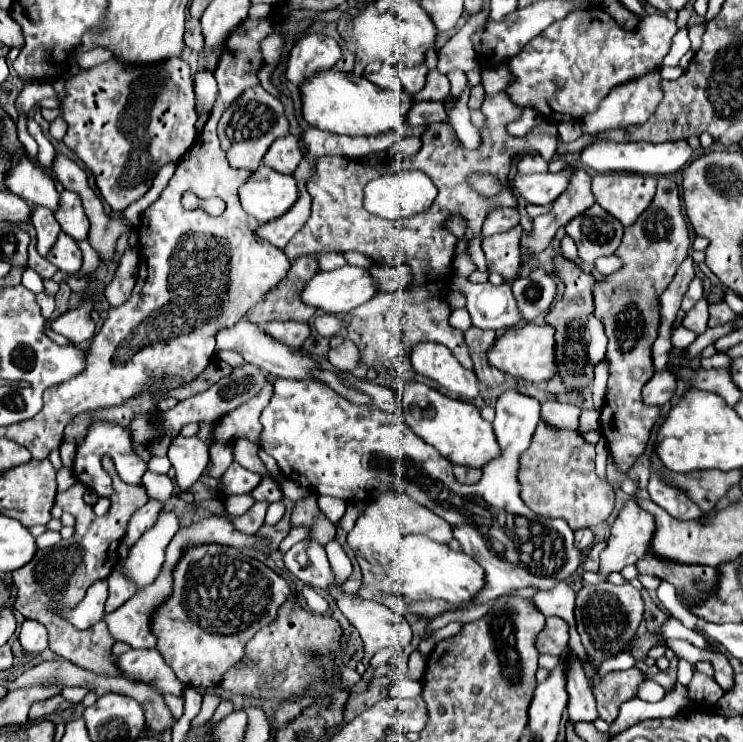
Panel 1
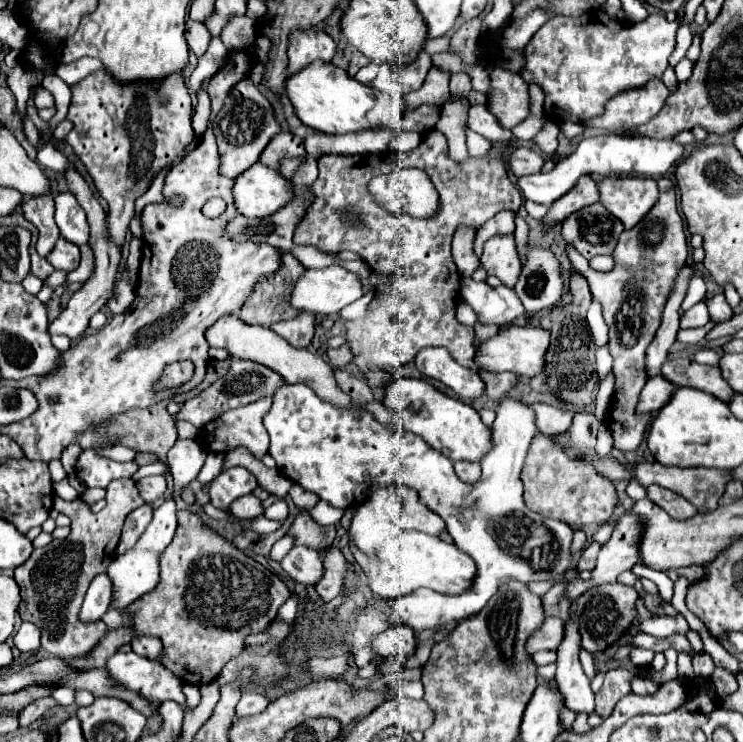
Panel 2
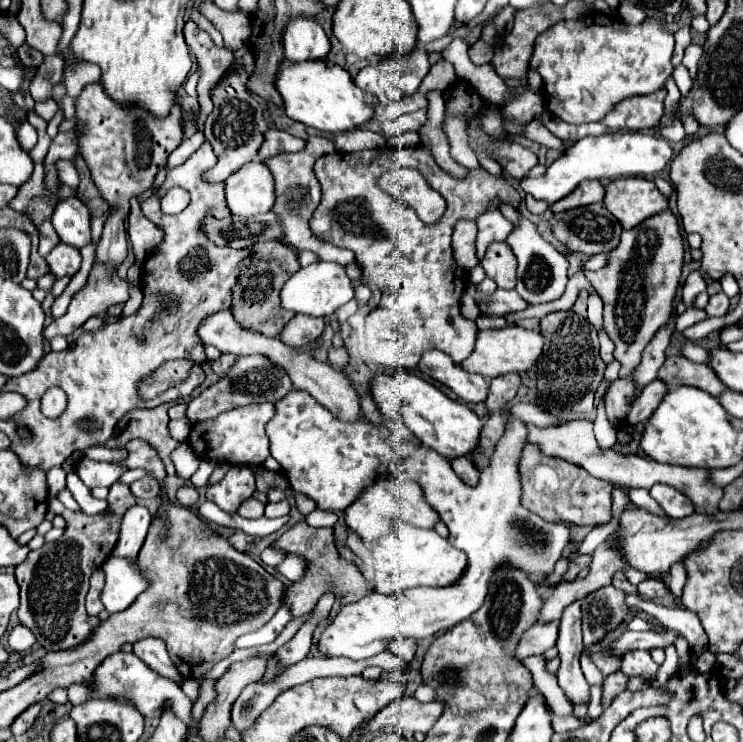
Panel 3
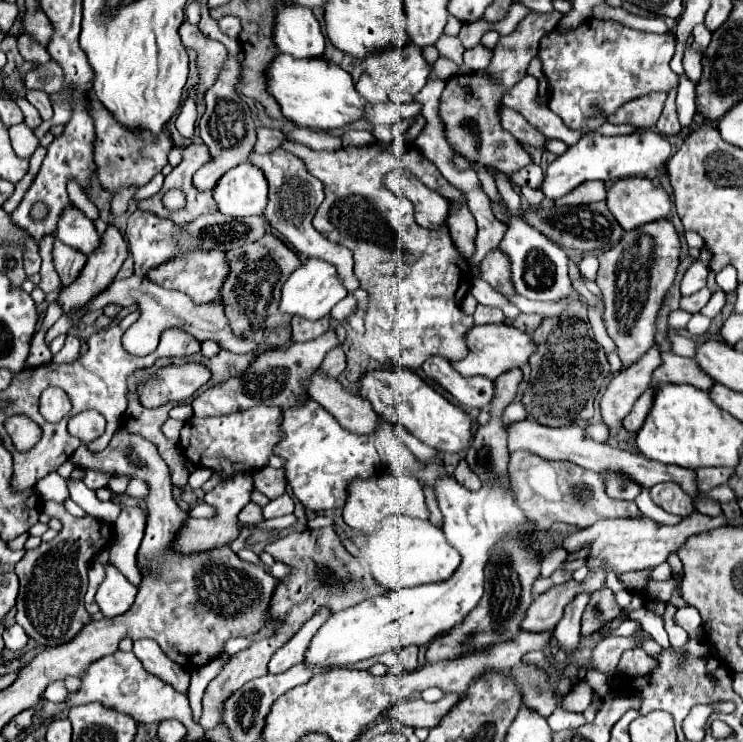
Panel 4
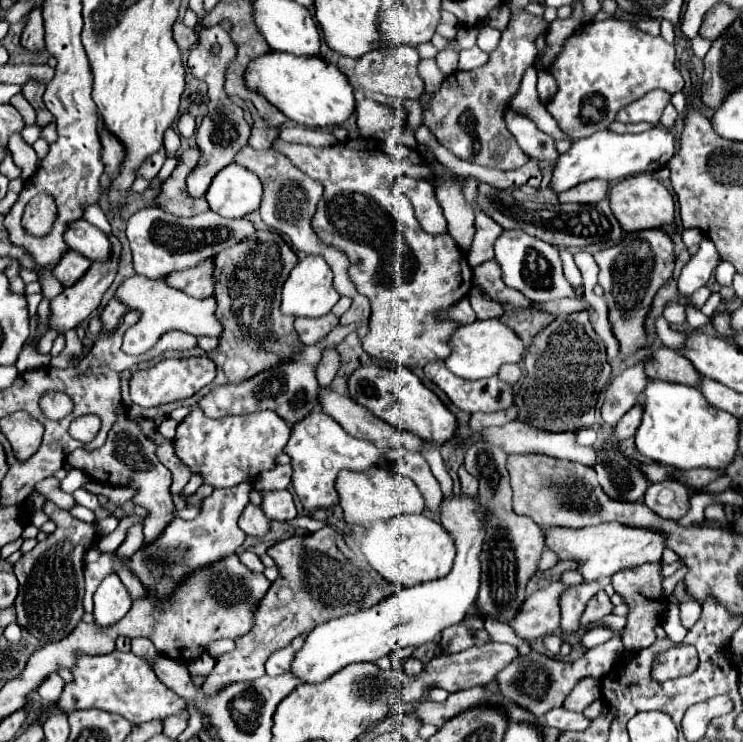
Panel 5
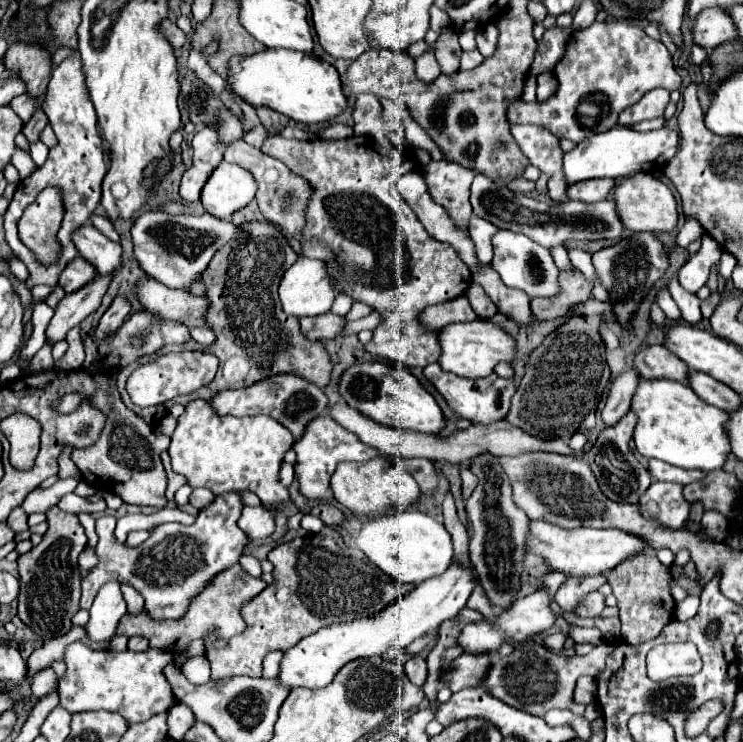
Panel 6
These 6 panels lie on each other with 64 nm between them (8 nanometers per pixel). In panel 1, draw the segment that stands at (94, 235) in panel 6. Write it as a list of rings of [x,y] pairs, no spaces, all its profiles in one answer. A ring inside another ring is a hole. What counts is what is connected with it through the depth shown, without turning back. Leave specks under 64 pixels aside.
[[[64,190],[60,194],[60,202],[58,202],[58,212],[54,214],[54,218],[58,220],[62,232],[70,234],[70,238],[74,238],[76,242],[86,240],[88,230],[90,230],[90,222],[84,214],[80,196],[76,192]]]

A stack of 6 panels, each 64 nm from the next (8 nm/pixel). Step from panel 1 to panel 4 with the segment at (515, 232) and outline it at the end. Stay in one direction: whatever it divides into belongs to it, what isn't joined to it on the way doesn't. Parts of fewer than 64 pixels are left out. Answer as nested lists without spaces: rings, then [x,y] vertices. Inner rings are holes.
[[[494,250],[490,252],[482,264],[478,266],[478,276],[480,280],[486,280],[496,292],[504,294],[504,296],[514,296],[514,286],[510,284],[510,268],[508,268],[508,258],[500,252]]]

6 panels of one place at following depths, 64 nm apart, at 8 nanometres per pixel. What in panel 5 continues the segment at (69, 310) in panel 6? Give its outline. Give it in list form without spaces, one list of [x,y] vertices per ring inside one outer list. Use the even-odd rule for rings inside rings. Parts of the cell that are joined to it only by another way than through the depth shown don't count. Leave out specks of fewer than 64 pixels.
[[[110,236],[110,242],[114,246],[114,256],[104,262],[104,264],[92,264],[92,268],[86,272],[86,276],[82,276],[82,280],[78,280],[78,284],[66,288],[60,296],[56,296],[50,302],[50,310],[52,310],[52,320],[50,320],[50,330],[56,330],[58,334],[64,334],[70,328],[76,328],[84,318],[88,318],[98,306],[100,300],[104,296],[104,292],[112,286],[114,276],[116,276],[116,268],[118,268],[118,258],[120,258],[120,242],[116,236]]]

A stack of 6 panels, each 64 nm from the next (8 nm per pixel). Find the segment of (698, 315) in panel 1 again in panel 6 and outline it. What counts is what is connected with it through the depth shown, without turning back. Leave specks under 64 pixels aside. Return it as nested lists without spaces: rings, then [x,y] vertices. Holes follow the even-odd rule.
[[[658,288],[658,292],[656,292],[656,302],[658,302],[658,306],[664,310],[666,318],[670,318],[670,320],[680,320],[680,310],[678,310],[676,302],[672,300],[672,296],[670,296],[670,292],[668,292],[666,288]]]

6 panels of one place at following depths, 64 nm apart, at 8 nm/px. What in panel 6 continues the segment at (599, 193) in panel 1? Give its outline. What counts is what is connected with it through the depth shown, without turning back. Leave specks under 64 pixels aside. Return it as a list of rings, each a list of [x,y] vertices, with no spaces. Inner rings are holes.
[[[638,172],[630,178],[624,178],[614,192],[614,200],[618,204],[622,224],[632,232],[672,232],[678,224],[678,204],[672,190],[648,172]]]

